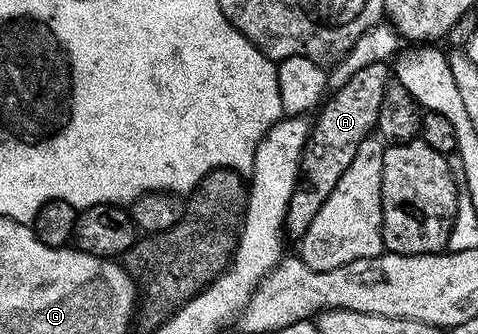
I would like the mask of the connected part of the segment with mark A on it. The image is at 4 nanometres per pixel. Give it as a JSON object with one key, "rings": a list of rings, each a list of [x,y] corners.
{"rings":[[[388,62],[366,64],[366,68],[358,68],[342,88],[335,90],[315,115],[316,122],[314,118],[308,131],[308,143],[300,157],[300,176],[286,208],[284,228],[289,239],[300,240],[303,237],[322,204],[337,187],[338,180],[345,175],[346,168],[353,163],[361,143],[374,134],[382,92],[389,81]]]}

